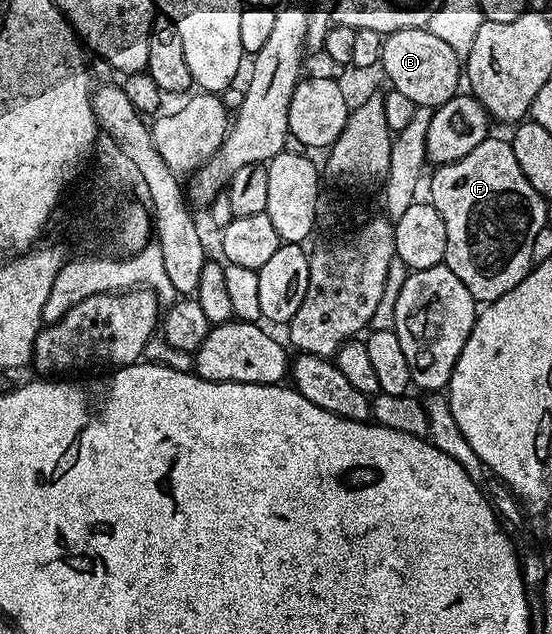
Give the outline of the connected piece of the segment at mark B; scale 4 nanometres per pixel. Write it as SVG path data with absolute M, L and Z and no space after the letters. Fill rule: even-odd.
M429 27L396 30L389 33L382 42L380 65L385 79L388 81L388 84L390 82L389 87L393 91L412 98L412 102L417 107L429 108L431 110L440 107L444 102L448 102L453 96L459 95L458 79L461 81L464 76L463 61L452 50L452 46L448 46L442 39L436 38L436 34L432 34Z

